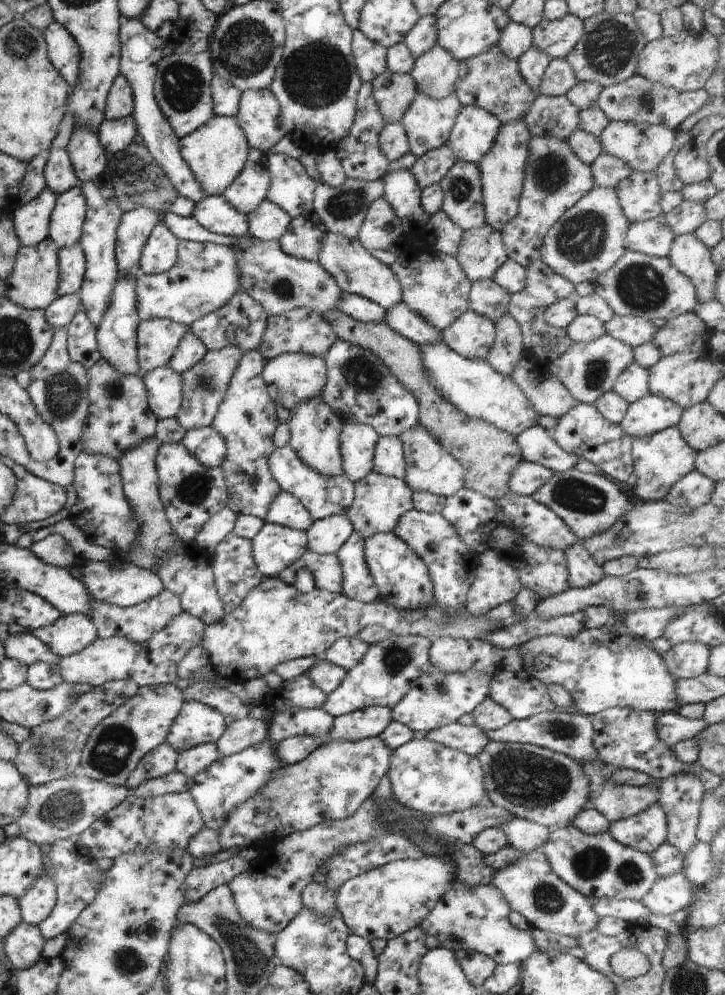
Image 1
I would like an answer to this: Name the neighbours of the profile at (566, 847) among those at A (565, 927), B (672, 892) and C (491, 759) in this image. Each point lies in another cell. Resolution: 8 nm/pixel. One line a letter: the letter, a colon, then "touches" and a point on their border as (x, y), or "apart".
A: touches (559, 877)
B: touches (648, 889)
C: touches (560, 825)

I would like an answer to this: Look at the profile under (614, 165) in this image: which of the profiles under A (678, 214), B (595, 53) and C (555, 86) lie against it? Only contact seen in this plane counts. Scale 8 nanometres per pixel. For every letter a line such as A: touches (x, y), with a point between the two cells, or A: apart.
A: apart
B: apart
C: apart

